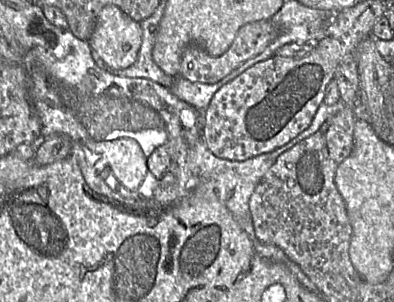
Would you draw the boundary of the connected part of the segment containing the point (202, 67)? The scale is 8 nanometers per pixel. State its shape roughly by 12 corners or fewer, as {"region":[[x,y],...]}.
{"region":[[271,19],[241,27],[228,50],[211,56],[190,44],[179,75],[218,82],[262,53],[279,34]]}

